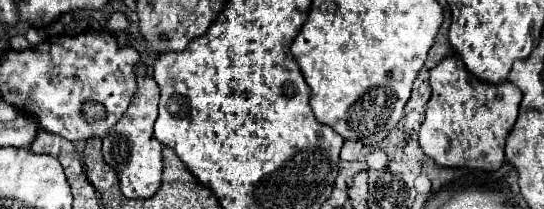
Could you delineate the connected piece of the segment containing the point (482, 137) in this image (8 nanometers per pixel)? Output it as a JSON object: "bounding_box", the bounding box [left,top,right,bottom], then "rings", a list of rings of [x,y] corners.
{"bounding_box":[420,57,520,171],"rings":[[[446,57],[436,67],[430,69],[430,87],[432,97],[428,101],[426,119],[420,127],[420,147],[426,157],[430,157],[440,167],[468,167],[468,169],[482,169],[482,171],[498,171],[504,163],[504,145],[506,137],[516,125],[520,113],[520,91],[512,83],[490,85],[482,83],[474,77],[474,85],[468,79],[468,71],[460,57]]]}

